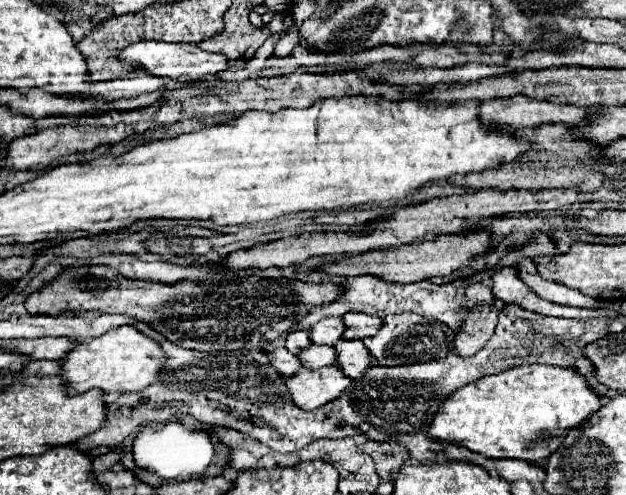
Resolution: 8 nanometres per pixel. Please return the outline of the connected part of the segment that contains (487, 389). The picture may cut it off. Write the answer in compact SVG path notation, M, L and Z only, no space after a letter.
M545 364L517 366L455 390L435 416L429 428L429 436L441 442L465 446L487 458L517 458L531 464L541 464L551 456L551 452L559 448L567 432L583 424L593 412L599 410L599 406L601 406L599 396L575 368L545 366Z

